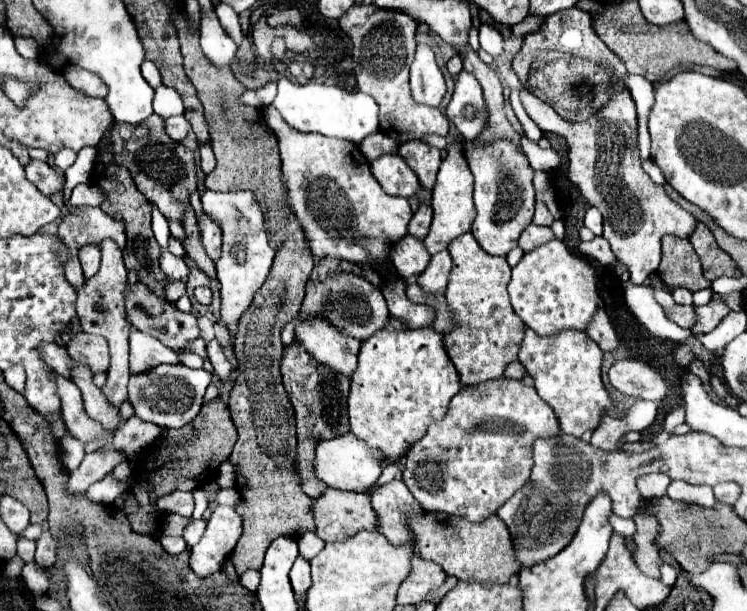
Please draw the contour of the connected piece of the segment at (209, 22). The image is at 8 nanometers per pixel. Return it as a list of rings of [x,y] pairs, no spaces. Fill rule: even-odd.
[[[209,12],[201,16],[199,26],[200,46],[205,54],[205,58],[215,66],[215,68],[227,68],[231,66],[237,46],[235,42],[225,34],[221,28],[217,14]]]

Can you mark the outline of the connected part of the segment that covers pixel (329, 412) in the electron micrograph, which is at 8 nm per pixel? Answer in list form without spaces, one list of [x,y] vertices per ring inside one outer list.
[[[297,340],[283,352],[281,374],[283,374],[283,384],[289,394],[289,400],[295,408],[295,420],[297,420],[299,444],[297,444],[295,466],[297,472],[301,474],[303,492],[307,492],[307,496],[311,498],[319,498],[327,486],[315,476],[315,466],[313,466],[315,440],[331,440],[339,434],[349,434],[349,416],[347,416],[349,380],[345,376],[339,376],[333,370],[321,368]]]

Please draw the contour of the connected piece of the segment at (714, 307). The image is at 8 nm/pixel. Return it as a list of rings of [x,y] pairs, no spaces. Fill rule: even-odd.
[[[711,300],[707,306],[695,306],[697,322],[693,324],[691,332],[693,334],[707,334],[707,332],[711,332],[721,322],[721,318],[727,312],[729,312],[729,308],[723,302],[717,302],[717,300]]]

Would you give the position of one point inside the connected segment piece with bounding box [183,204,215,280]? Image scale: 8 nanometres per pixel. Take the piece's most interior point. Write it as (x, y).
(193, 247)

